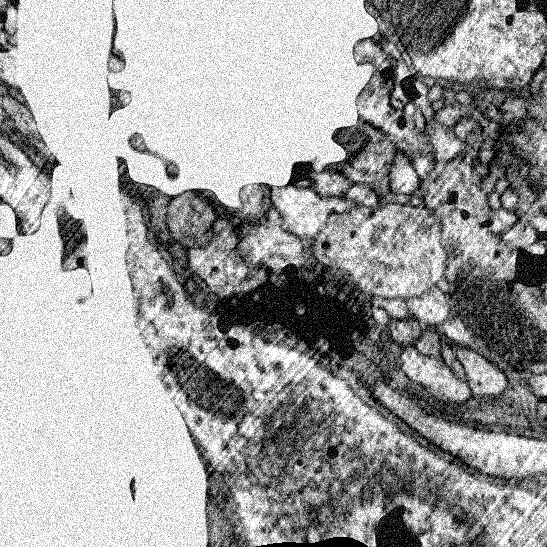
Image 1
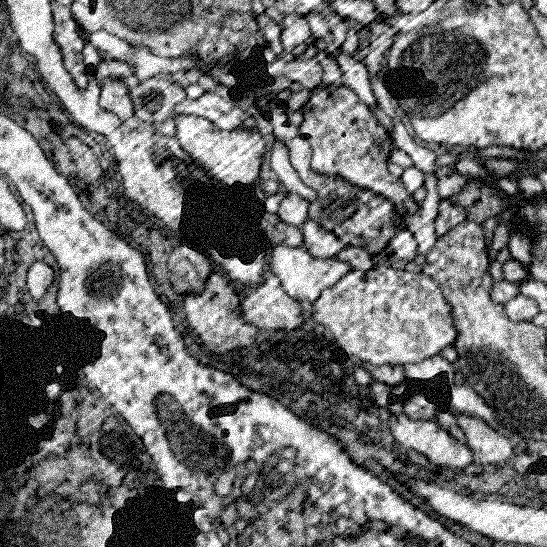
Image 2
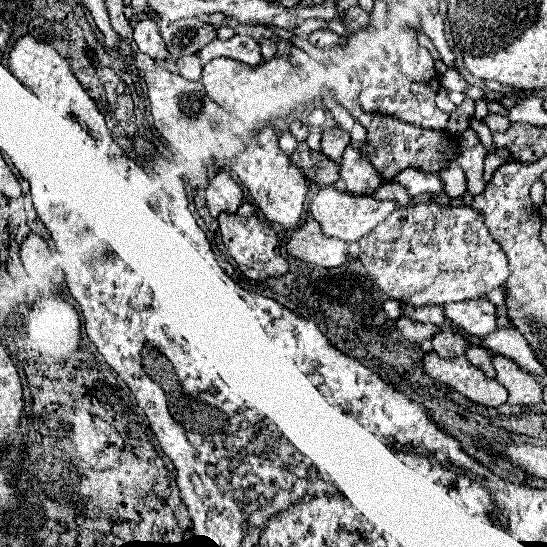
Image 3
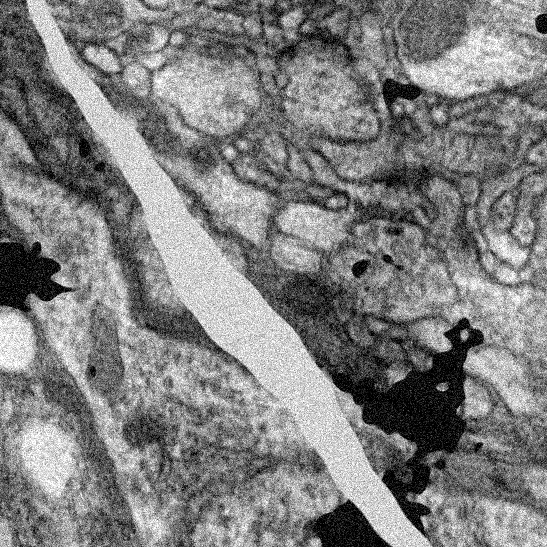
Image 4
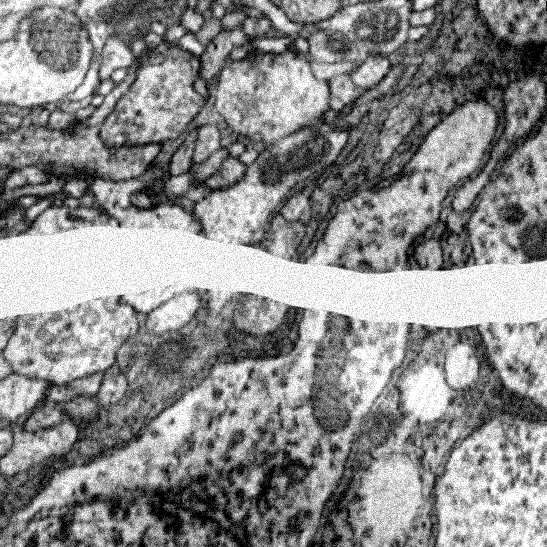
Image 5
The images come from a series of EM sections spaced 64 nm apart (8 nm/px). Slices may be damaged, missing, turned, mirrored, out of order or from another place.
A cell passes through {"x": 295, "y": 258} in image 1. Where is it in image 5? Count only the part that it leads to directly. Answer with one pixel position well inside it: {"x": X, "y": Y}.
{"x": 174, "y": 314}

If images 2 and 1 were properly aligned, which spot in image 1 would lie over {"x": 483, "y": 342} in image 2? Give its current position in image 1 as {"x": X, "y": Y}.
{"x": 480, "y": 274}

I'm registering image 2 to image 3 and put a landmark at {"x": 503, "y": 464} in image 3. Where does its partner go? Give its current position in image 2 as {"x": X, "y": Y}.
{"x": 475, "y": 525}

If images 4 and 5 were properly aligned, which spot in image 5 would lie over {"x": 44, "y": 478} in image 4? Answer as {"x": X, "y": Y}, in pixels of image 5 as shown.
{"x": 395, "y": 524}

